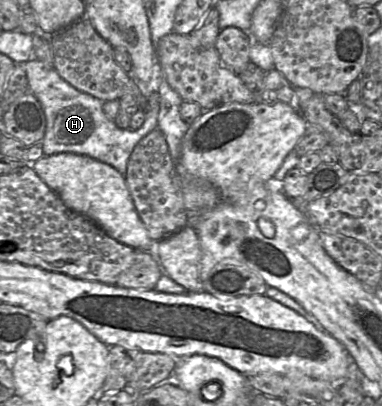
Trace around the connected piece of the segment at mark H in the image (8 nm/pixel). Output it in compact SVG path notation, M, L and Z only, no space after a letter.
M155 51L155 63L154 63L153 68L152 68L151 82L150 83L143 83L141 81L135 80L136 85L141 90L142 94L147 98L145 121L144 121L143 125L137 130L130 130L130 129L123 130L123 129L118 128L116 126L116 124L114 123L114 121L109 119L106 116L106 114L104 113L103 101L101 101L101 100L99 100L99 99L97 99L97 98L95 98L95 97L93 97L87 93L84 93L84 92L81 92L81 91L75 89L69 83L67 83L64 79L62 79L54 68L50 69L50 68L45 67L45 65L41 61L39 61L37 59L30 59L29 61L27 61L23 64L23 69L25 70L26 77L28 80L29 92L31 92L37 98L37 100L40 102L42 109L44 111L44 114L46 116L45 134L44 134L43 140L41 142L42 147L43 147L43 154L45 156L50 156L50 155L54 155L54 154L58 154L58 153L75 153L78 155L88 156L88 157L93 158L97 161L100 161L102 163L105 163L105 164L112 166L114 169L116 169L120 174L122 174L124 176L126 173L126 168L127 168L129 157L130 157L133 149L137 145L137 143L139 143L139 141L142 138L144 138L147 134L152 132L158 126L158 114L159 114L159 110L160 110L160 97L159 97L158 89L159 89L159 85L162 81L162 78L164 78L164 75L163 75L163 70L161 68L161 65L158 61L158 58L156 57L156 51Z

